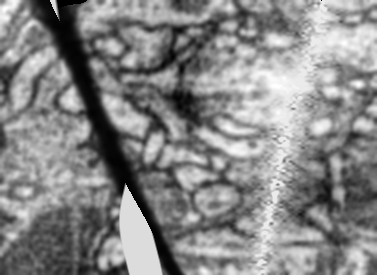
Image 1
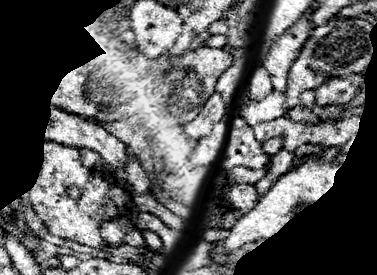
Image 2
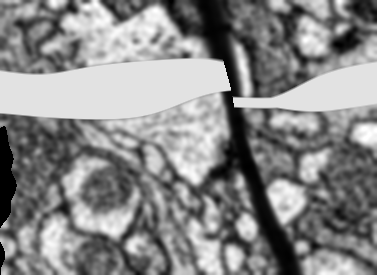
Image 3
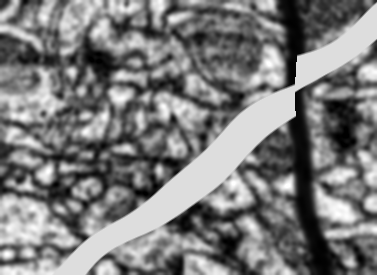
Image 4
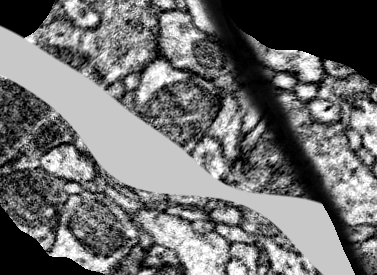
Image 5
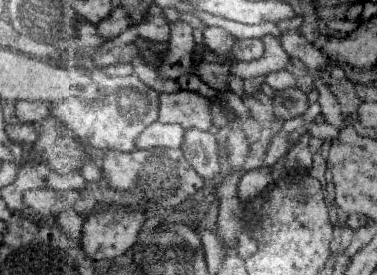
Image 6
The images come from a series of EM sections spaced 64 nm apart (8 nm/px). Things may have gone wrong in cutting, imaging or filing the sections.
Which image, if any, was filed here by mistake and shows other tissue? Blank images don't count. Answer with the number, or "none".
3

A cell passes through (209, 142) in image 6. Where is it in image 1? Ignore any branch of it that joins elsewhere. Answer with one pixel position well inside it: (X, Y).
(215, 201)

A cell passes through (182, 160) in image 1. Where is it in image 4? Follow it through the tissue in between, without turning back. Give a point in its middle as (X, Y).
(185, 114)

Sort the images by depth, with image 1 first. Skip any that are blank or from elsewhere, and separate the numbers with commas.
1, 5, 4, 2, 6

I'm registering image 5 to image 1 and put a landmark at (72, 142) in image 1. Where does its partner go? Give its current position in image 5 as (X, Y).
(148, 4)

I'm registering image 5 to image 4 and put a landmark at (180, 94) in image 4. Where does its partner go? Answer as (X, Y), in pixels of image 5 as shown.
(243, 117)

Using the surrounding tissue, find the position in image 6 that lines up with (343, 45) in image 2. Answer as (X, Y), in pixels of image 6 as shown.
(42, 16)

